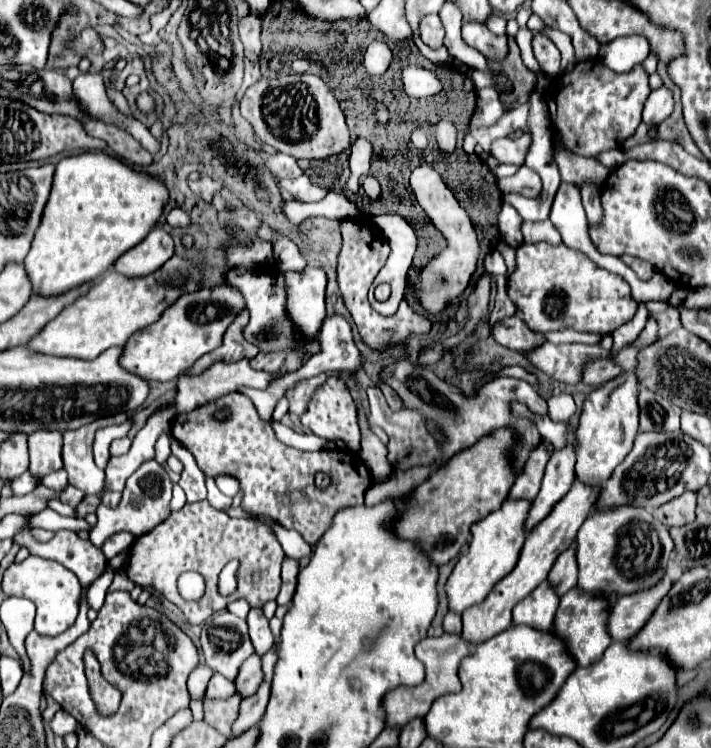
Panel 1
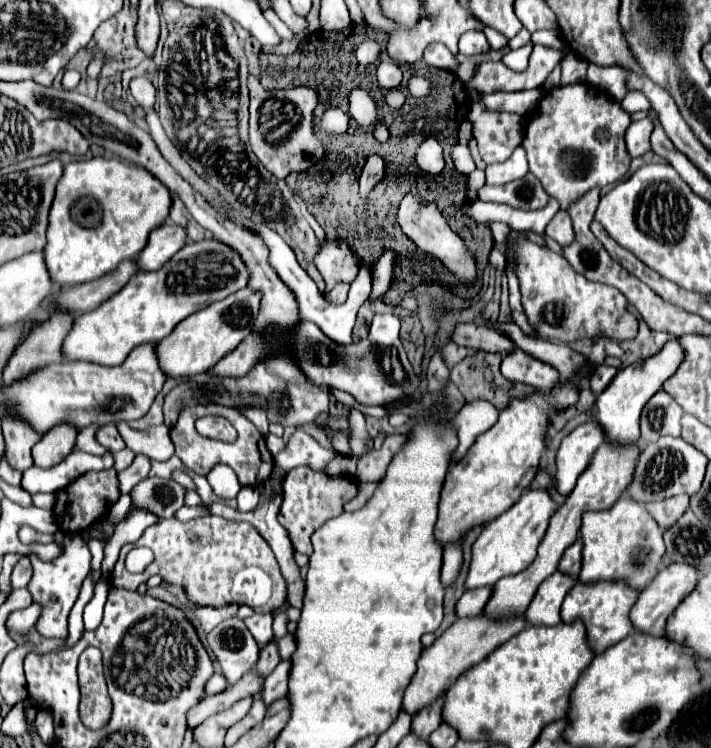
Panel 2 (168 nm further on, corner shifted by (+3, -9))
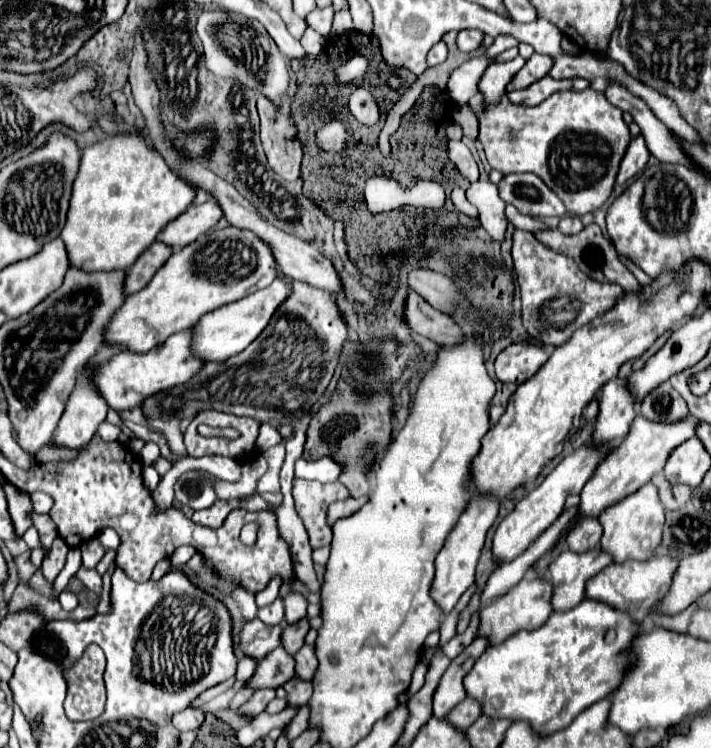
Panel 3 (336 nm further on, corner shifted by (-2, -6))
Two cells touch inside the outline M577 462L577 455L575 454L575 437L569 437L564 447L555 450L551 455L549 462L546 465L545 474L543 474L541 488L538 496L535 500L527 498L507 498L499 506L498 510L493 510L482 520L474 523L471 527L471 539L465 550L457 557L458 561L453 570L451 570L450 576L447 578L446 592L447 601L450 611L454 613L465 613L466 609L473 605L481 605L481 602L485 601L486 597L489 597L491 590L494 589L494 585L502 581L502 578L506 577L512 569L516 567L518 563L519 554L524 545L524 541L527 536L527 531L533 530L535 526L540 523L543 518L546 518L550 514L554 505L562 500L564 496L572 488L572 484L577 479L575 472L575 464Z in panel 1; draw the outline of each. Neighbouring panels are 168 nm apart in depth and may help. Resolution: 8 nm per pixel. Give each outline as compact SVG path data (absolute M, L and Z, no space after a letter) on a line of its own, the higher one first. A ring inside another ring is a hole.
M570 436L564 447L553 452L546 465L539 494L533 500L525 523L527 531L533 530L543 518L546 518L554 505L570 491L577 479L576 462L575 437Z
M507 498L502 503L502 506L499 506L498 510L493 510L486 518L482 518L482 520L478 520L478 522L472 525L471 539L469 539L466 549L457 557L456 566L451 570L450 576L447 578L445 589L450 611L465 613L469 607L481 605L481 602L485 601L486 597L489 597L491 590L494 589L494 585L501 582L502 578L510 574L512 569L516 567L527 536L525 523L532 504L533 500L527 498Z

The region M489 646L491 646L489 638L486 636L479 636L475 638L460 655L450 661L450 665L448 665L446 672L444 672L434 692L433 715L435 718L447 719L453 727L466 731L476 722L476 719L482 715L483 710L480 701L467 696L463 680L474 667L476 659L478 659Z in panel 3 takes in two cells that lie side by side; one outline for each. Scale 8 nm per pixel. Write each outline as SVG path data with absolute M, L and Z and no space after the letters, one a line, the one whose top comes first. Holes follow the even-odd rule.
M479 636L460 655L450 661L434 692L433 715L435 718L445 719L452 708L467 698L463 680L474 667L476 659L489 646L491 646L489 638Z
M467 696L465 700L462 700L462 702L448 712L445 719L447 719L453 727L466 731L476 722L476 719L480 717L482 713L483 710L480 701Z

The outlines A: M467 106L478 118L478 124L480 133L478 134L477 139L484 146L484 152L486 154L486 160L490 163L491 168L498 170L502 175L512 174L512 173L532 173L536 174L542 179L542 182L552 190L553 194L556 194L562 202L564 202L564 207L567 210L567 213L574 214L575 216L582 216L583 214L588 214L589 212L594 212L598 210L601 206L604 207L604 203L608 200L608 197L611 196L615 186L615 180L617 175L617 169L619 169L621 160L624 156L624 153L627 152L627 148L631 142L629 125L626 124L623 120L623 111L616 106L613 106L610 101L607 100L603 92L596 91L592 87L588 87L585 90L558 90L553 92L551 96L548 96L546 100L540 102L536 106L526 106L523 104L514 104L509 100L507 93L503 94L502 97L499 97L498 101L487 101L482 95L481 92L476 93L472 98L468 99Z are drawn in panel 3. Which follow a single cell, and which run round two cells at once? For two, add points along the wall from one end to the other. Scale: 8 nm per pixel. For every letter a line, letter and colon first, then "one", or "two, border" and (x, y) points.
A: one

